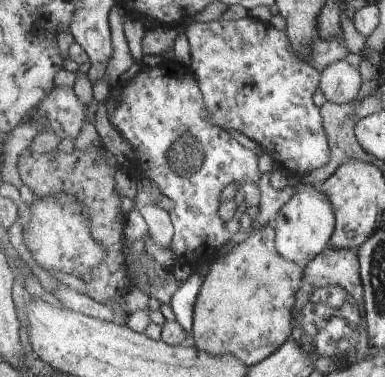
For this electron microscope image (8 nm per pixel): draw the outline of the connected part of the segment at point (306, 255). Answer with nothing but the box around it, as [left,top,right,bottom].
[276,184,337,268]

